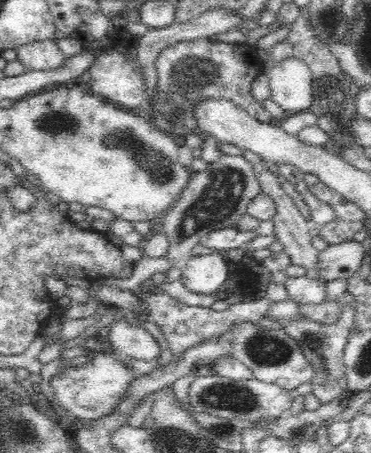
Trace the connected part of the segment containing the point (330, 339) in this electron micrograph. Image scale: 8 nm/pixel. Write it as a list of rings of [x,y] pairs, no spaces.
[[[346,307],[338,321],[335,323],[316,323],[309,318],[300,317],[299,320],[291,319],[283,323],[283,329],[298,343],[302,353],[311,366],[315,368],[315,377],[311,381],[312,395],[317,397],[320,405],[325,405],[337,397],[341,397],[347,389],[343,354],[352,329],[355,311]]]

